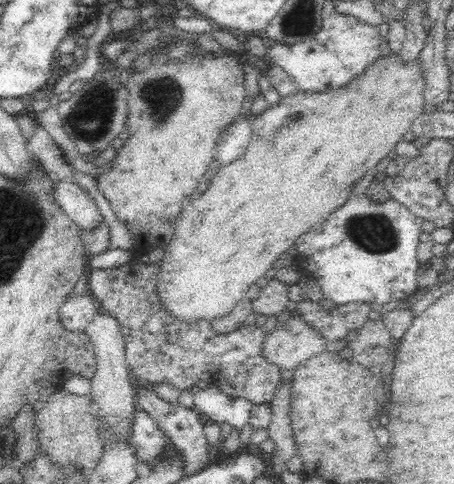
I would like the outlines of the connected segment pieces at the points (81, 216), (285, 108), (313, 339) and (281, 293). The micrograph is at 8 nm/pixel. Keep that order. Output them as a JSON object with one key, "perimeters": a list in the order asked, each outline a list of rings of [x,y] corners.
{"perimeters":[[[[58,181],[55,184],[54,199],[69,217],[70,223],[84,231],[94,230],[104,222],[97,203],[77,183]]],[[[390,52],[388,56],[378,58],[370,68],[360,74],[358,78],[350,81],[344,88],[328,91],[298,91],[296,94],[282,97],[276,104],[267,106],[267,109],[251,117],[252,136],[249,145],[239,159],[230,164],[223,165],[220,170],[212,177],[210,184],[205,186],[203,192],[195,195],[190,204],[179,214],[175,222],[175,232],[165,248],[164,257],[160,260],[160,272],[158,272],[158,284],[156,293],[160,301],[164,303],[166,309],[174,317],[178,317],[181,322],[196,322],[196,320],[208,320],[212,322],[216,317],[221,317],[229,313],[233,306],[242,299],[246,298],[245,293],[249,286],[252,286],[258,278],[264,276],[266,271],[273,266],[274,262],[280,259],[291,246],[293,246],[299,236],[310,230],[316,230],[321,226],[338,208],[346,203],[351,196],[355,184],[366,174],[374,172],[376,164],[386,158],[396,144],[402,141],[402,136],[410,131],[410,126],[414,118],[418,118],[424,112],[424,88],[426,79],[422,73],[422,63],[420,56],[413,61],[402,61],[400,53]]],[[[299,314],[270,331],[261,351],[270,363],[280,367],[282,372],[288,372],[324,351],[326,343],[326,337]]],[[[278,279],[269,280],[266,286],[260,289],[258,297],[250,301],[250,310],[267,317],[279,314],[286,309],[289,301],[288,285]]]]}

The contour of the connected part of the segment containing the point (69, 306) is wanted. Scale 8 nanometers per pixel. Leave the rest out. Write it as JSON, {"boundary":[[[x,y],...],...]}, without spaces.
{"boundary":[[[90,292],[70,297],[60,306],[60,321],[71,332],[85,332],[86,328],[95,320],[96,313],[100,309],[100,301],[92,297]]]}

